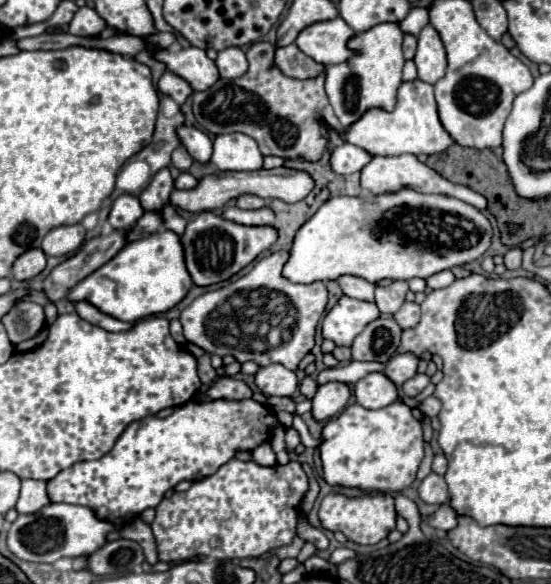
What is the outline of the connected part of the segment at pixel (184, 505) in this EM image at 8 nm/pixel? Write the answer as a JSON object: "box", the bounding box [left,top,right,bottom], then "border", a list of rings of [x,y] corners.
{"box":[151,459,309,563],"border":[[[229,459],[221,469],[213,475],[203,477],[201,481],[193,483],[191,489],[183,493],[173,493],[165,497],[157,505],[155,521],[151,523],[153,535],[157,539],[159,561],[167,563],[181,563],[195,557],[213,557],[219,561],[225,559],[247,559],[247,557],[261,557],[267,551],[279,549],[289,545],[297,535],[297,521],[301,513],[301,499],[309,489],[309,479],[299,461],[289,461],[287,465],[273,465],[263,467],[255,461],[239,461]]]}

